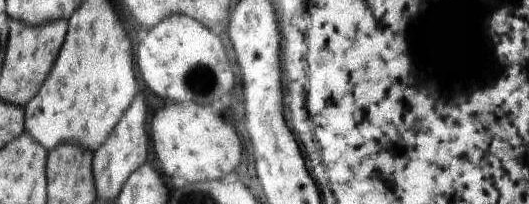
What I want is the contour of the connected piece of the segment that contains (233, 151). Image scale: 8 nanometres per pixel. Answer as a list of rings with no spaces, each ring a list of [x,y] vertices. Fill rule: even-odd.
[[[172,103],[170,107],[162,107],[154,113],[150,121],[150,135],[154,143],[153,154],[157,161],[157,168],[168,177],[184,177],[188,183],[206,181],[206,179],[222,179],[240,165],[240,155],[242,155],[240,137],[236,135],[232,123],[214,115],[210,105],[200,107],[196,103]]]

